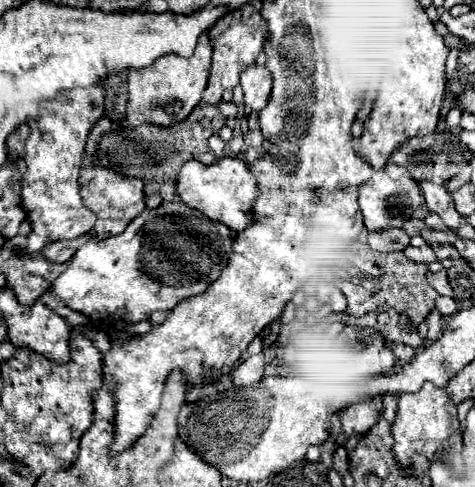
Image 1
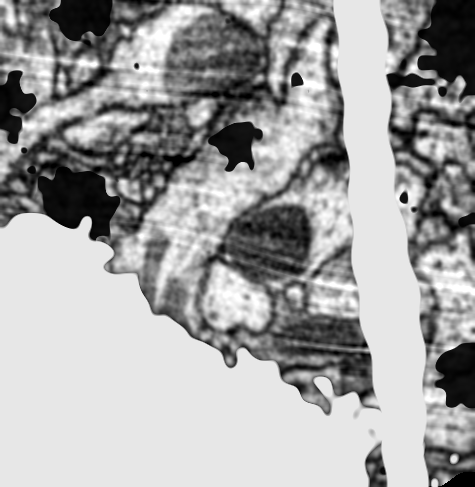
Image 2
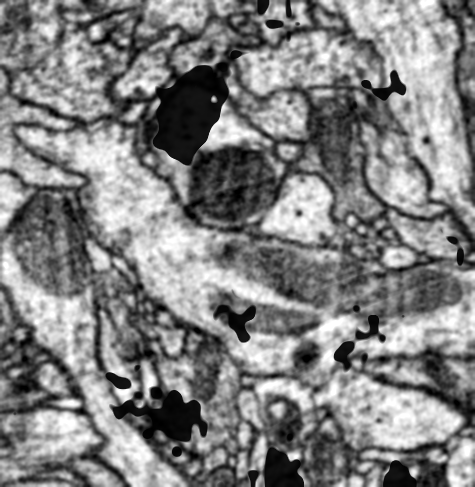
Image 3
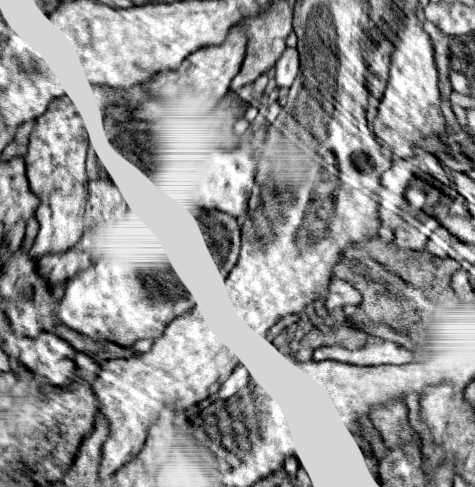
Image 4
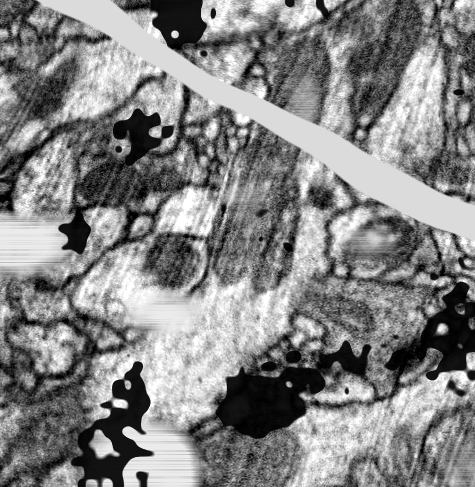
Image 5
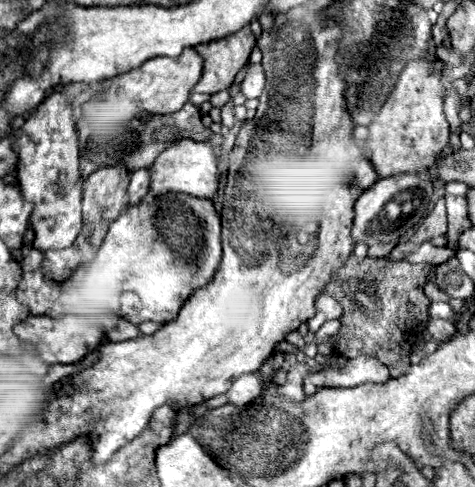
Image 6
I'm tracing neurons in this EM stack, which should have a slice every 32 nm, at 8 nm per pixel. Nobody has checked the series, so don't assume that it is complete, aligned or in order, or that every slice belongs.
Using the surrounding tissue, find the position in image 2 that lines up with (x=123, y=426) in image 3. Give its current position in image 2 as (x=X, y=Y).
(x=44, y=128)

